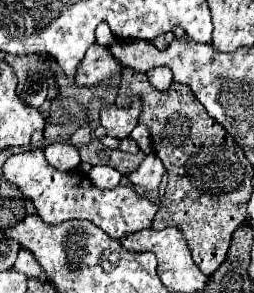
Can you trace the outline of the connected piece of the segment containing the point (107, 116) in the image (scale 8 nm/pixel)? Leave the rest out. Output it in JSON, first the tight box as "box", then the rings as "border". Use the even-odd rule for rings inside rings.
{"box":[100,102,140,140],"border":[[[132,102],[132,106],[128,108],[108,106],[108,108],[102,108],[100,112],[100,124],[106,128],[108,136],[122,140],[122,138],[128,138],[130,132],[134,130],[134,126],[138,124],[138,116],[140,116],[138,102]]]}

